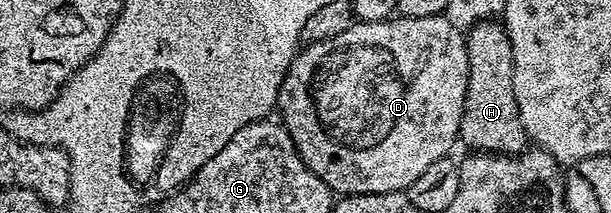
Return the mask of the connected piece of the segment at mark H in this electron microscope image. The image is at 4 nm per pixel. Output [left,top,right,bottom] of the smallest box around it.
[459,21,525,156]

